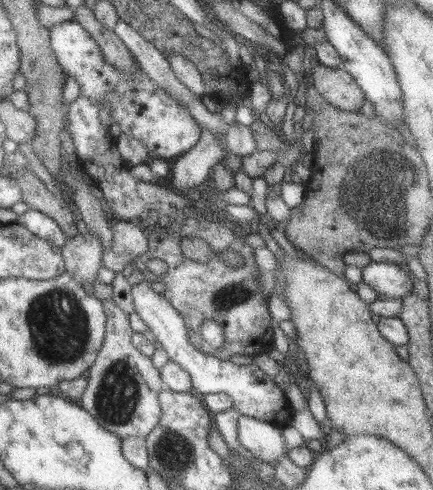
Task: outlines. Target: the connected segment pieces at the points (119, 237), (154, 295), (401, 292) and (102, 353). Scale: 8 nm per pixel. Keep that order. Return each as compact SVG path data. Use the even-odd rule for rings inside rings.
M113 220L112 227L114 243L108 251L104 251L101 264L113 270L122 271L124 266L139 256L148 253L147 225L136 221Z
M141 281L131 286L132 300L140 318L148 326L153 341L160 342L169 360L179 364L190 376L193 392L199 396L223 392L231 396L233 409L241 416L249 416L256 420L285 426L291 420L294 410L288 402L286 392L274 381L274 378L264 373L254 362L250 364L236 364L231 359L218 358L212 353L201 351L189 339L189 328L184 317L170 304L161 293L152 289L151 282Z
M372 261L362 269L363 281L387 298L402 298L412 293L412 279L396 263Z
M112 298L104 299L103 305L107 314L105 339L89 368L87 387L78 403L102 428L116 433L122 441L128 437L146 437L162 416L158 393L165 386L160 369L152 365L151 357L144 356L134 346L129 315L120 310Z

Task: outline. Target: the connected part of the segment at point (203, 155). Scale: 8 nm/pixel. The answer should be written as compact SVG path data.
M201 126L200 140L174 162L172 168L172 184L180 190L190 193L201 189L203 182L210 174L210 168L223 162L225 151L218 144L213 132Z

